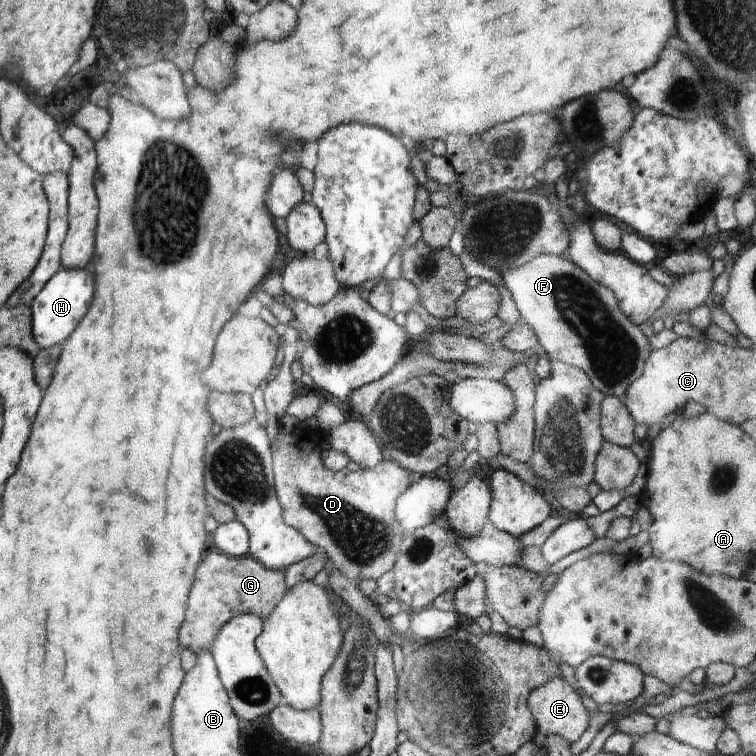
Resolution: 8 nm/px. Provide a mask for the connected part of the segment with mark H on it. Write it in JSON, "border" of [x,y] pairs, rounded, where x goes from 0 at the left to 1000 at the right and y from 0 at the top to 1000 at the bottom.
{"border":[[[111,356],[77,357],[40,402],[44,442],[53,460],[66,460],[85,454],[111,415],[119,410],[126,385],[126,368]]]}

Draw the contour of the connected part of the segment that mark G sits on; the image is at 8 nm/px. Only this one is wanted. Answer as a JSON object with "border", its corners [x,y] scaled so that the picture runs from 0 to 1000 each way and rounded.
{"border":[[[278,730],[270,735],[270,741],[263,743],[258,759],[259,770],[249,791],[249,810],[238,828],[238,852],[243,857],[251,857],[259,866],[266,861],[279,860],[288,837],[306,817],[328,811],[353,816],[380,784],[377,755],[352,751],[345,743],[331,735],[312,738],[296,731]]]}

